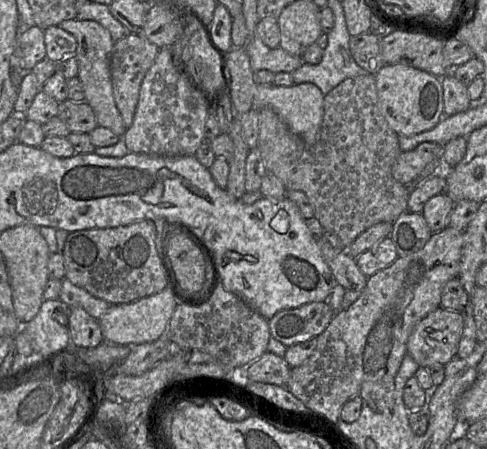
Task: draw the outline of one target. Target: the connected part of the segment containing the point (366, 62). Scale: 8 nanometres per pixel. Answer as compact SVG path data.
M370 32L351 36L349 47L356 63L372 75L386 65L380 53L380 39Z

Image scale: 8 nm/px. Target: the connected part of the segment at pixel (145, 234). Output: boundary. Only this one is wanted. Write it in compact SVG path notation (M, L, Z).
M151 219L114 228L70 232L62 250L65 278L109 304L124 304L166 288Z

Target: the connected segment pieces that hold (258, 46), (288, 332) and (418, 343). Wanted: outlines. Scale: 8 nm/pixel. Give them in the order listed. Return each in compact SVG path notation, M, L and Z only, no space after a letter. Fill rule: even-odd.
M257 34L251 37L245 48L253 72L266 69L273 73L292 73L306 63L302 57L289 54L281 47L268 47Z
M312 302L277 312L270 320L271 336L286 347L319 336L335 312L327 302Z
M438 307L420 320L407 340L407 354L422 368L445 365L456 357L463 314Z

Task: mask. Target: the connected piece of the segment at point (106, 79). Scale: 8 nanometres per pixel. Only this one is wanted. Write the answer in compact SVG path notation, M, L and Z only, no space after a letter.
M64 20L58 26L71 33L77 41L75 52L78 61L77 77L81 81L85 101L94 111L98 126L108 128L122 138L126 128L113 96L110 57L114 41L110 32L94 20Z

